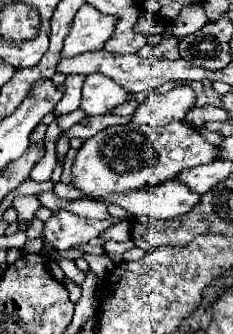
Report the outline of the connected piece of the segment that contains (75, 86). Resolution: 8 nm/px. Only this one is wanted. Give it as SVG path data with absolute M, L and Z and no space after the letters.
M67 75L65 79L65 93L63 93L63 99L55 105L55 111L57 115L67 115L71 111L75 111L79 107L79 101L81 101L81 87L83 87L83 81L85 81L85 75Z

